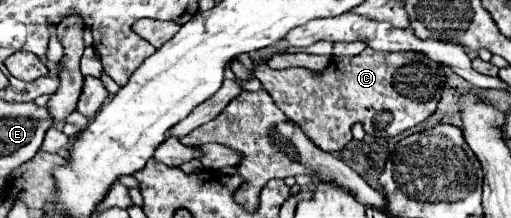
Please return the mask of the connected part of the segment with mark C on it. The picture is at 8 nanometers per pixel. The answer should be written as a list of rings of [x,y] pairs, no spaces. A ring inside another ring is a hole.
[[[372,49],[362,51],[354,59],[340,59],[330,65],[330,69],[324,69],[322,75],[312,75],[306,69],[270,69],[268,65],[258,65],[256,79],[262,83],[262,87],[270,93],[274,103],[284,111],[284,115],[296,123],[302,133],[316,143],[326,153],[340,151],[350,139],[350,129],[354,123],[362,123],[364,131],[372,137],[392,137],[402,131],[408,131],[416,125],[420,125],[424,119],[428,119],[440,101],[440,93],[444,87],[446,77],[442,75],[442,67],[436,63],[428,63],[420,53],[376,53]]]

